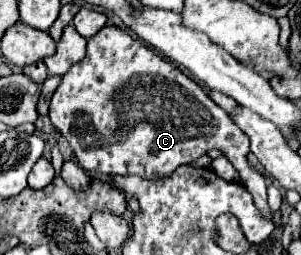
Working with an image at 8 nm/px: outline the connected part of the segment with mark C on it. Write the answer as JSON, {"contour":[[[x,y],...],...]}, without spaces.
{"contour":[[[105,26],[93,38],[87,40],[85,58],[75,64],[61,80],[55,90],[49,106],[49,118],[53,126],[65,136],[77,156],[77,162],[87,172],[97,174],[121,174],[121,176],[141,176],[145,180],[163,180],[175,172],[181,164],[191,164],[211,148],[219,148],[229,162],[239,170],[241,184],[253,194],[261,214],[273,220],[273,212],[267,206],[267,190],[265,178],[251,170],[247,164],[249,154],[249,138],[237,128],[237,124],[229,118],[229,114],[217,106],[197,82],[185,76],[173,62],[155,54],[149,46],[141,44],[127,30],[119,26]]]}

